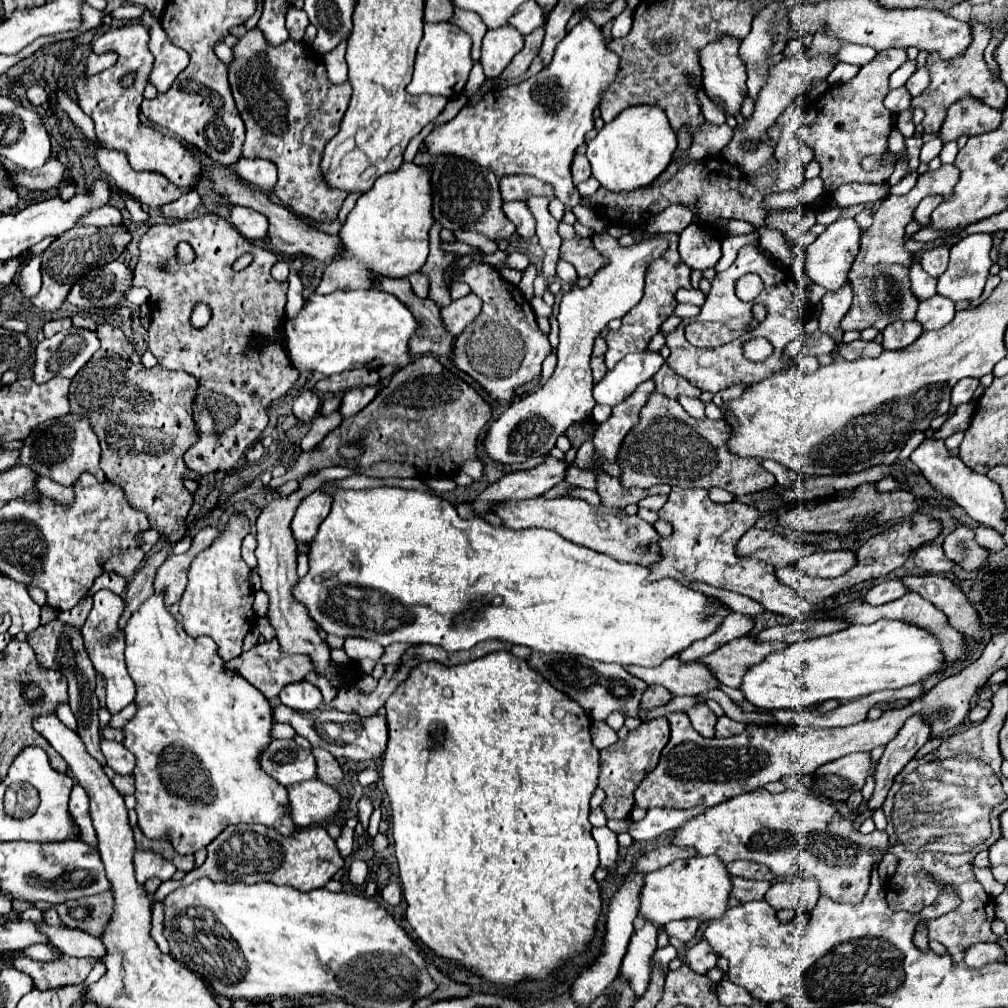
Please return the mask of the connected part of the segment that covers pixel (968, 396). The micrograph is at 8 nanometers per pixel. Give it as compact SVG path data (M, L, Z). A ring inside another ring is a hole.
M962 379L956 383L956 387L952 389L952 405L962 405L972 401L972 395L976 391L976 387L980 385L980 379Z

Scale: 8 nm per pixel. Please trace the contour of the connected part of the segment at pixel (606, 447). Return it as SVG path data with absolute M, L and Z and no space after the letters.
M652 379L640 383L622 403L614 405L610 419L604 421L594 433L594 439L592 439L594 447L598 447L598 451L606 451L606 459L610 459L612 463L618 457L618 447L626 431L630 431L630 427L638 423L638 411L644 407L652 389L654 389Z

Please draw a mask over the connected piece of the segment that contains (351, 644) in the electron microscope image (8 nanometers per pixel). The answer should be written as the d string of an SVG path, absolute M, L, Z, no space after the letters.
M350 637L344 641L344 651L348 653L350 659L358 661L362 657L368 657L372 661L378 661L384 653L384 647L380 643L368 641L368 639L358 639L358 637Z

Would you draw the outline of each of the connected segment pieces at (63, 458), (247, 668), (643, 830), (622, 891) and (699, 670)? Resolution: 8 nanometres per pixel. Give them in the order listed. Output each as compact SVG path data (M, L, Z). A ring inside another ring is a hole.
M64 415L38 425L20 447L20 463L30 467L36 475L48 477L64 487L70 487L80 473L92 473L96 479L106 479L100 469L100 445L98 437L90 429L90 421L82 415Z
M272 639L272 641L264 641L264 643L258 643L254 645L250 651L238 655L236 659L230 659L226 661L226 669L228 671L234 671L236 675L244 677L248 683L252 683L264 697L272 699L272 697L278 697L278 693L288 685L288 683L294 683L294 681L302 681L310 671L310 659L306 659L306 655L282 655L278 651L278 641Z
M694 807L694 809L686 809L686 811L678 811L678 809L654 808L648 810L646 817L638 823L630 823L628 833L632 835L632 839L636 841L650 841L666 831L672 831L676 827L680 827L682 823L686 823L686 819L692 819L694 815L700 815L706 807Z
M630 873L624 879L624 885L616 891L616 895L610 899L608 907L608 921L606 921L606 937L604 937L604 947L596 963L580 973L580 977L572 985L572 997L580 1007L586 1007L594 995L600 995L620 973L620 963L626 953L626 947L630 943L632 931L634 931L634 919L638 915L638 889L642 889L642 873Z
M676 657L662 661L658 667L626 667L626 671L648 685L666 687L672 695L698 695L720 685L702 663L684 663Z

